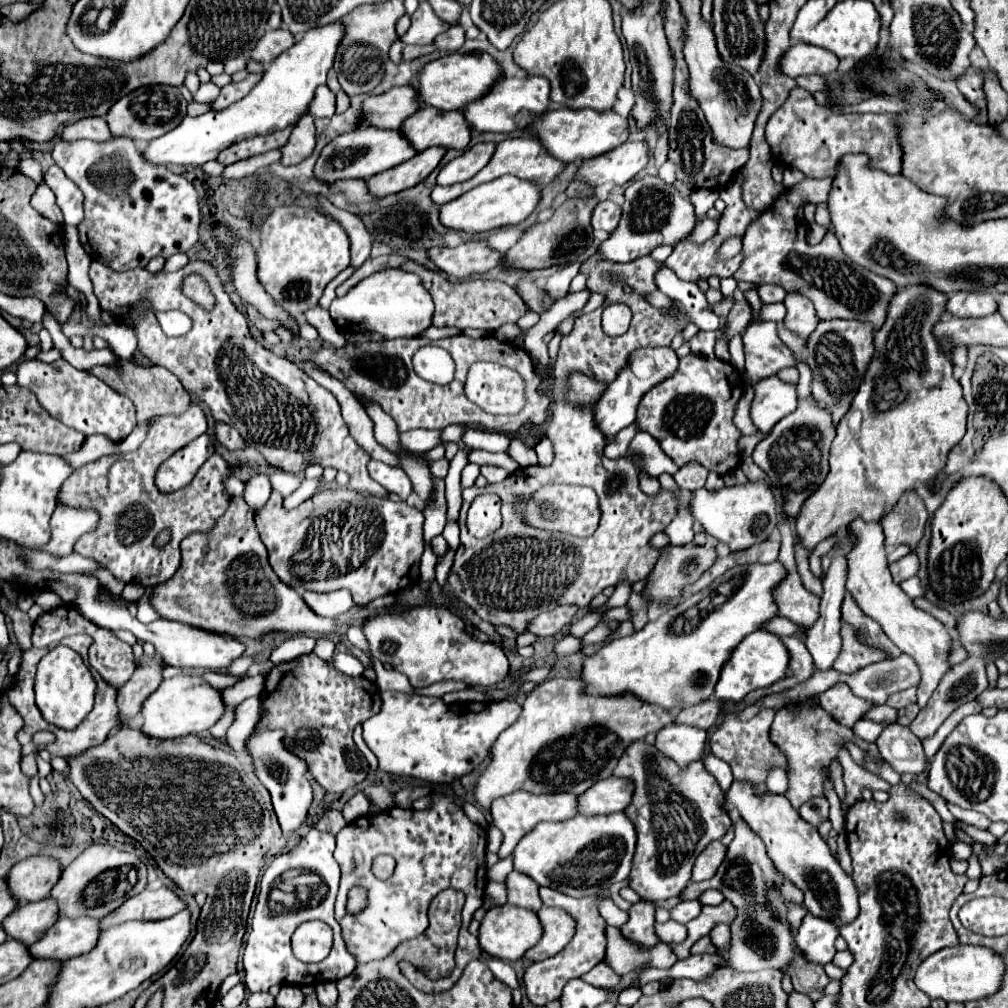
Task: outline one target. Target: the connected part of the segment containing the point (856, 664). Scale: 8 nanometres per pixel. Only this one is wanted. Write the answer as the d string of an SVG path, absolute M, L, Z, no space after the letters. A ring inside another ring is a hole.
M842 623L842 653L834 663L836 671L854 673L860 667L866 667L880 659L886 659L886 655L882 651L872 651L872 649L864 647L862 643L858 643L854 629L850 625Z

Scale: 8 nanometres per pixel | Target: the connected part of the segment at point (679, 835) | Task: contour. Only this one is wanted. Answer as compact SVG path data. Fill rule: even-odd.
M646 741L632 743L620 757L614 775L634 781L634 797L626 815L632 819L638 843L630 873L630 887L646 901L670 899L688 885L698 851L724 837L730 829L730 817L722 811L724 791L704 769L702 761L678 767Z

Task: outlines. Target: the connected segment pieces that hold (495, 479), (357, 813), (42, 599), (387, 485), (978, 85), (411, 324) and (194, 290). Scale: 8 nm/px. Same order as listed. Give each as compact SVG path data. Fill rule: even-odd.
M482 465L480 473L486 477L488 483L500 483L500 481L506 479L506 469L500 469L500 467L494 467L494 465Z
M358 791L352 799L348 799L348 803L344 805L344 809L342 809L342 815L344 815L344 819L348 821L348 823L352 823L354 819L358 819L358 817L364 817L366 813L368 813L368 807L372 805L372 801L362 793L362 791Z
M42 593L42 595L34 595L34 601L44 609L44 611L52 611L58 609L62 605L66 605L56 593Z
M370 461L368 471L370 471L370 477L374 481L378 481L390 493L394 493L394 495L398 495L402 499L406 499L412 493L412 483L410 483L408 475L400 467L384 465L380 461Z
M970 67L960 79L956 79L956 85L958 89L962 91L962 95L979 109L979 118L977 122L979 124L987 124L987 101L984 97L984 91L982 91L982 73L980 69L974 69Z
M384 269L362 279L344 297L336 297L330 305L330 313L332 321L342 331L376 331L386 339L418 337L432 325L434 301L418 275L400 269Z
M192 275L184 281L184 293L190 299L194 299L196 303L200 303L202 307L206 307L206 309L214 307L214 297L212 297L208 285L204 283L204 279L200 279L198 275Z

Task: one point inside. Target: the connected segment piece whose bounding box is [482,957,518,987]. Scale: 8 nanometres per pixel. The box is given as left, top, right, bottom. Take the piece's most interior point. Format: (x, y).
(503, 971)

